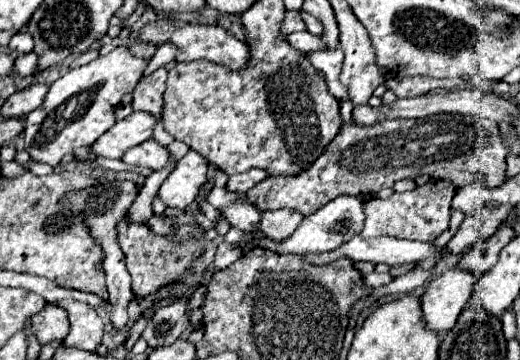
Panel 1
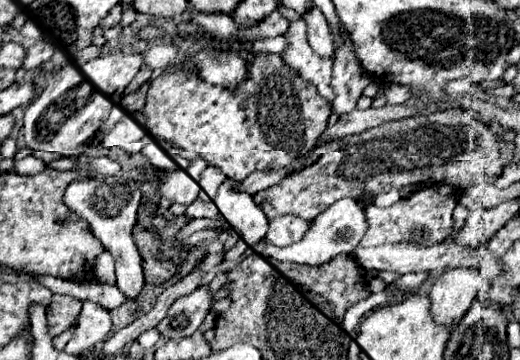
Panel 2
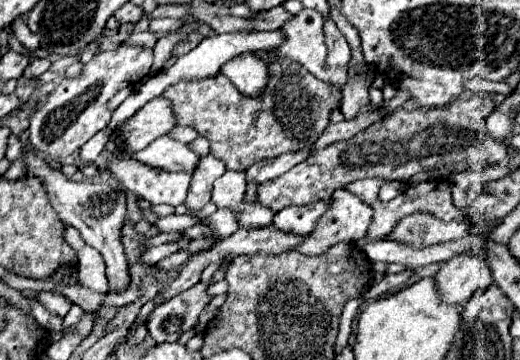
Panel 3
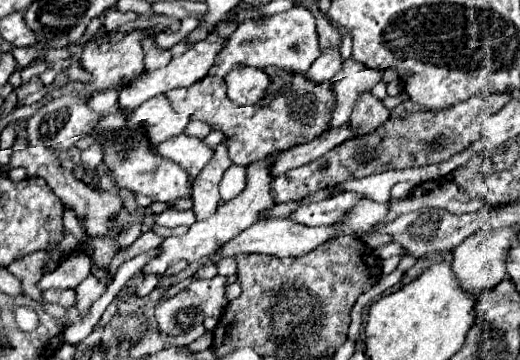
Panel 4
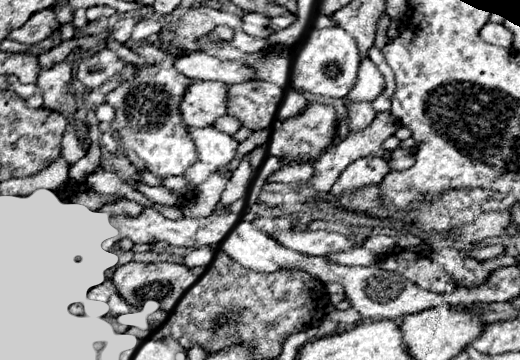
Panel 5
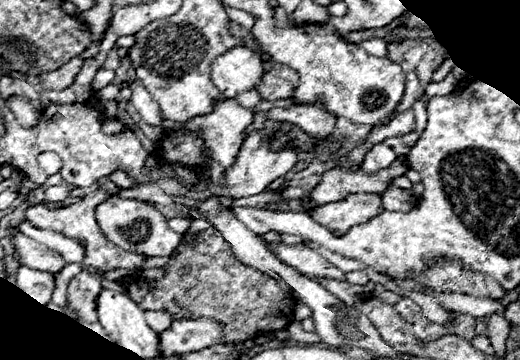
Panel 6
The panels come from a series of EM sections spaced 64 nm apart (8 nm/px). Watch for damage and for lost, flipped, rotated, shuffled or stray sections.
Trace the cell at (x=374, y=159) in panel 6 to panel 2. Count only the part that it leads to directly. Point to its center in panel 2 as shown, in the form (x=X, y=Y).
(x=319, y=37)

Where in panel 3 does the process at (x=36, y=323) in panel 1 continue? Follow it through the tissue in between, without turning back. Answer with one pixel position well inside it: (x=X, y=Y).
(x=53, y=301)

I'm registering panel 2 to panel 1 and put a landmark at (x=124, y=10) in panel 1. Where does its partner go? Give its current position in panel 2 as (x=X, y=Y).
(x=108, y=19)

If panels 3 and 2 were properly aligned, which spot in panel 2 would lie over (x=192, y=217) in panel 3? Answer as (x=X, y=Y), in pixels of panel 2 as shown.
(x=202, y=214)

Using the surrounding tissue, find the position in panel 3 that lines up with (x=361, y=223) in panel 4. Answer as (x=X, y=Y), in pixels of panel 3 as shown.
(x=354, y=225)

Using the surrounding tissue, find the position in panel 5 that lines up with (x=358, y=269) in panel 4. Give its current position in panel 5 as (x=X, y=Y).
(x=305, y=305)

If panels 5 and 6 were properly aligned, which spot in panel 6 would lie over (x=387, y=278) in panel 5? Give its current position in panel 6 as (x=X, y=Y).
(x=346, y=310)

